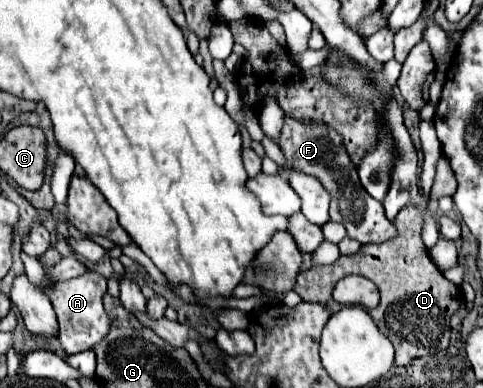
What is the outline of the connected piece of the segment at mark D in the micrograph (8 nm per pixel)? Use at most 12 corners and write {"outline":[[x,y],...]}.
{"outline":[[423,207],[395,239],[301,271],[303,301],[335,313],[335,283],[369,277],[369,315],[397,365],[449,347],[461,289],[429,259]]}

